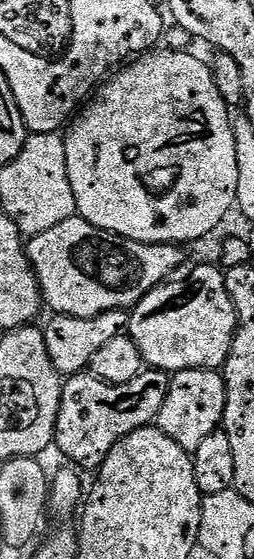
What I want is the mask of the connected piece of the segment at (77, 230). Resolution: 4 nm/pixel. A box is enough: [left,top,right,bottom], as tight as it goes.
[26,216,184,318]

